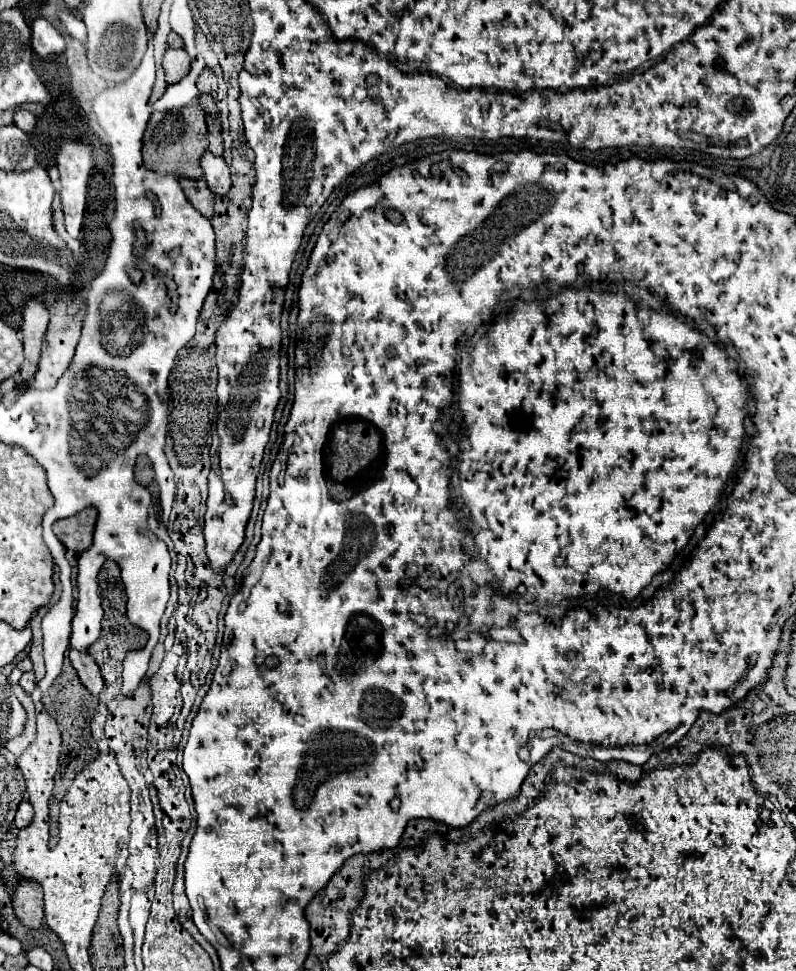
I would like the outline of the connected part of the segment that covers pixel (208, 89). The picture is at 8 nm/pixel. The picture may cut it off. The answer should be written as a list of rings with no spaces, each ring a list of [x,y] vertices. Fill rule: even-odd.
[[[204,69],[200,73],[200,77],[198,77],[198,89],[200,89],[200,93],[216,93],[218,81],[216,81],[216,75],[210,69]]]

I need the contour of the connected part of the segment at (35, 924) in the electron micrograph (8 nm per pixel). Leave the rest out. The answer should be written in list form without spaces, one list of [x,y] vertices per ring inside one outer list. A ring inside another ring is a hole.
[[[20,881],[14,893],[14,915],[20,919],[22,925],[30,929],[38,929],[44,919],[44,899],[42,887],[36,881]]]

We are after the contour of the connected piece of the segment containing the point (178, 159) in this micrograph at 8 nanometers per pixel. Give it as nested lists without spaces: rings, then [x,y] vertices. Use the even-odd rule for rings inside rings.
[[[188,105],[178,111],[164,111],[164,113],[152,113],[146,133],[144,133],[144,147],[142,157],[144,165],[150,171],[156,171],[160,175],[174,175],[174,177],[186,177],[186,179],[202,179],[204,173],[200,169],[200,157],[208,149],[208,137],[206,137],[206,113],[196,107]]]

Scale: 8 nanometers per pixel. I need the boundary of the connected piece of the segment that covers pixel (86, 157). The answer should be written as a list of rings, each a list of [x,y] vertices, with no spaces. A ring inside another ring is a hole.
[[[72,139],[64,141],[56,157],[56,167],[60,171],[60,197],[66,231],[70,237],[78,239],[82,233],[82,207],[88,205],[88,175],[94,167],[90,147]]]

